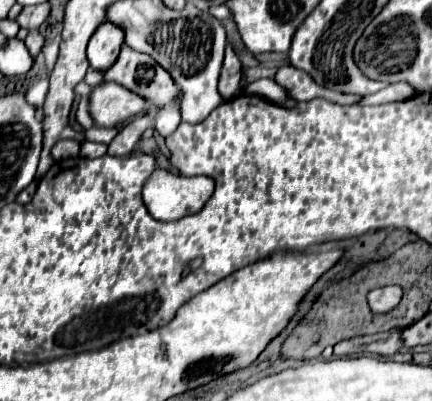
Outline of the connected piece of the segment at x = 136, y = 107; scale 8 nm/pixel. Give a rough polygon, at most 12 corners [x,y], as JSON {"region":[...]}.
{"region":[[117,83],[89,93],[89,115],[99,127],[117,127],[147,107]]}

